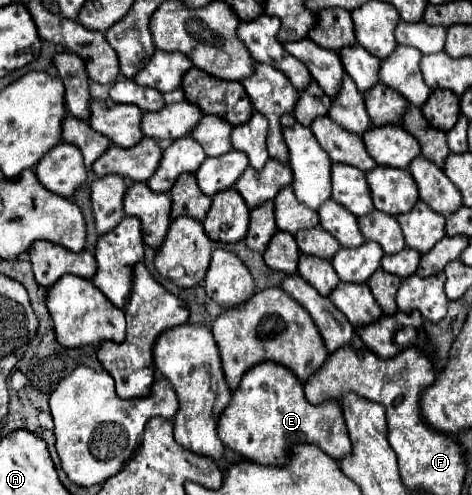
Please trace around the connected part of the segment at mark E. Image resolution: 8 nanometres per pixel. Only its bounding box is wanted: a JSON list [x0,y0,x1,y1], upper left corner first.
[218,363,352,465]

